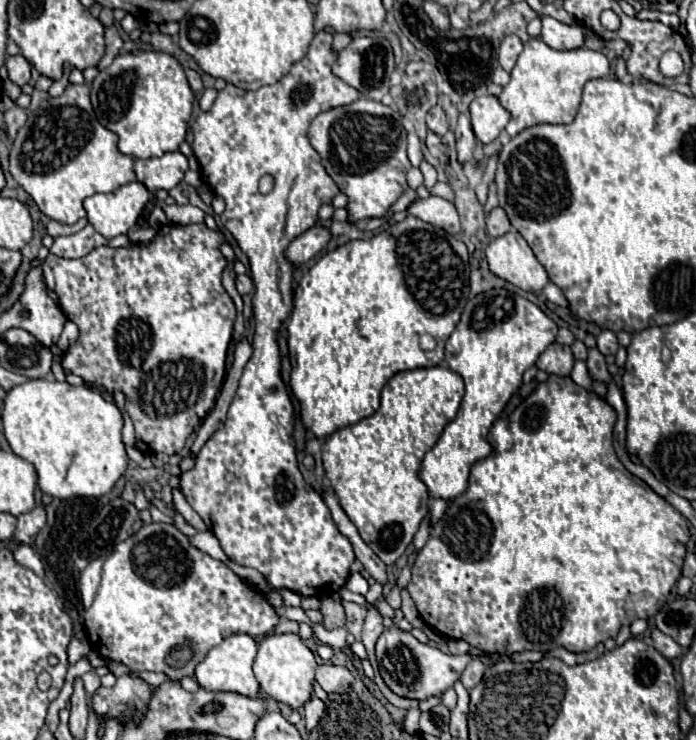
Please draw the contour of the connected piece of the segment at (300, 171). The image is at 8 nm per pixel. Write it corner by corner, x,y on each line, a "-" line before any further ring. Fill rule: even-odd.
320,30
320,32
316,32
316,36
314,36
314,40
312,40
312,44
310,44
308,54
306,54
302,60
298,60
298,62
292,66
292,70
290,70
286,76
282,76
274,86
262,86
258,92
248,92
248,90
242,90
242,88
236,88
236,86
228,84
222,92
218,92
212,108
210,108
208,112
202,112
202,114
196,118
196,122
192,124
192,134
194,134
192,148
194,148
194,154
196,154
196,158
198,158
198,164
202,166
202,178
204,178
204,182
210,186
210,190
212,190
216,196
222,196
222,198
224,198
226,210
224,210
224,214
222,214
222,216
224,216
224,218
222,218
222,224
224,224
226,230
232,232
232,236
236,238
238,246
240,246
240,248
246,252
246,256
250,258
250,270
252,270
254,288
256,288
256,290
254,290
254,296
252,296
256,330
254,330
254,340
252,340
252,350
254,350
254,352
252,352
252,358
248,360
248,364
244,366
244,374
242,374
242,378
240,378
240,386
238,386
238,390
236,390
236,396
234,396
234,400
232,400
232,404
230,404
230,410
228,410
228,418
226,418
226,422
224,422
224,428
218,430
218,432
204,444
204,448
200,450
200,454
198,454
198,458
196,458
196,466
194,466
190,472
186,472
186,474
180,476
180,488
182,488
182,494
186,496
186,500
190,502
190,506
200,514
200,518
204,520
204,524
208,526
208,530
210,530
210,526
212,526
212,532
214,532
216,538
220,540
220,546
222,546
222,550
226,552
228,558
232,558
234,562
238,562
238,564
242,564
242,566
250,566
250,568
260,570
274,588
288,588
288,590
292,590
292,592
296,592
296,594
300,594
300,596
316,596
316,598
332,596
334,592
338,592
338,590
346,584
346,580
348,580
348,576
350,576
350,566
352,566
352,562
356,560
356,556
354,556
354,548
352,548
350,540
346,540
346,536
342,536
342,534
338,532
338,528
336,528
336,524
334,524
334,520
332,520
332,516
330,516
330,508
326,506
324,498
322,498
310,484
304,482
304,478
302,478
302,474
300,474
300,470
298,470
296,442
294,442
294,436
292,436
292,432
294,432
294,404
292,404
290,394
288,394
288,390
286,390
286,384
282,382
282,376
280,376
280,360
282,360
282,358
280,358
280,350
278,350
278,340
276,340
276,338
278,338
278,328
280,328
280,324
290,316
292,306
294,306
294,292
292,292
294,264
284,256
284,252
286,252
288,244
290,244
296,236
300,236
302,232
306,232
308,228
312,228
312,226
318,222
318,208
320,208
322,204
330,204
332,198
340,192
338,186
334,184
334,180
332,180
332,178
328,176
328,172
322,168
320,156
318,156
318,152
312,148
312,144
310,144
310,140
308,140
308,126
310,126
310,120
314,120
314,116
318,116
320,112
326,112
326,110
330,110
330,108
340,108
340,106
352,104
354,100
360,98
360,92
358,92
356,88
350,88
346,82
342,82
342,80
338,80
338,76
334,76
332,64
334,64
336,58
338,58
338,52
332,48
332,34
326,32
326,30
-
266,174
270,174
270,176
274,178
274,188
272,188
270,194
258,194
258,182
260,182
260,178
266,176

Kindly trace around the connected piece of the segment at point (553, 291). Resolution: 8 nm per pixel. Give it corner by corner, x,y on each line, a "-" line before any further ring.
548,282
546,286
544,286
544,290
542,290
542,296
546,296
550,302
554,302
554,304
558,304
558,306
568,306
568,300
566,300
566,296
562,294
562,290
556,286
556,284
552,284
552,282

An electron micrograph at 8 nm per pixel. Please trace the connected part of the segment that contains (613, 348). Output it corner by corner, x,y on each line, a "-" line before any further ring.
602,330
596,340
598,340
598,350
600,350
604,356
618,352
618,340
616,340
616,334
614,334
614,332

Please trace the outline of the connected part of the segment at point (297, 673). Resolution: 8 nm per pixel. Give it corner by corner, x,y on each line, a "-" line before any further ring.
270,634
258,646
258,656
254,660
254,674
264,694
296,710
304,706
314,694
312,682
316,666
318,664
312,650
304,644
304,640
298,634

